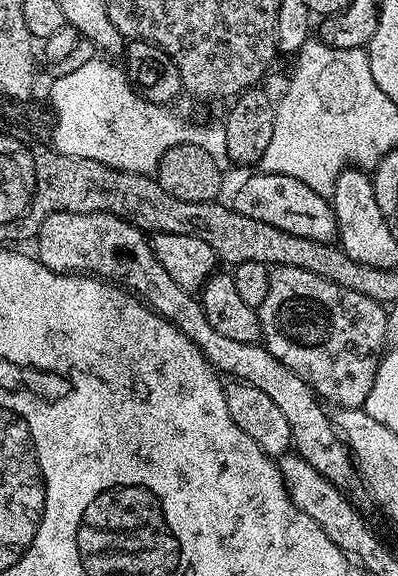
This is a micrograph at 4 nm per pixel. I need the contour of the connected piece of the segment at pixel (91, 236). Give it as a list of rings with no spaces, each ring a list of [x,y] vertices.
[[[55,211],[39,221],[41,223],[36,231],[35,254],[44,267],[61,273],[95,273],[99,278],[107,279],[108,282],[132,292],[161,317],[169,319],[186,337],[190,337],[190,341],[198,345],[206,361],[217,372],[254,385],[262,389],[262,393],[270,393],[270,397],[274,397],[274,405],[278,405],[286,421],[290,421],[295,454],[314,465],[314,469],[318,469],[318,473],[322,473],[326,481],[330,481],[353,501],[359,500],[359,495],[365,494],[364,483],[352,463],[352,454],[340,438],[333,416],[324,412],[325,404],[312,390],[312,386],[302,381],[302,377],[298,377],[294,369],[282,365],[282,361],[278,361],[278,357],[274,357],[260,343],[233,341],[231,337],[218,333],[214,325],[206,321],[199,298],[194,297],[193,292],[184,291],[174,285],[170,273],[166,273],[162,265],[158,265],[158,257],[154,257],[149,236],[145,232],[122,217],[114,217],[101,211]]]

